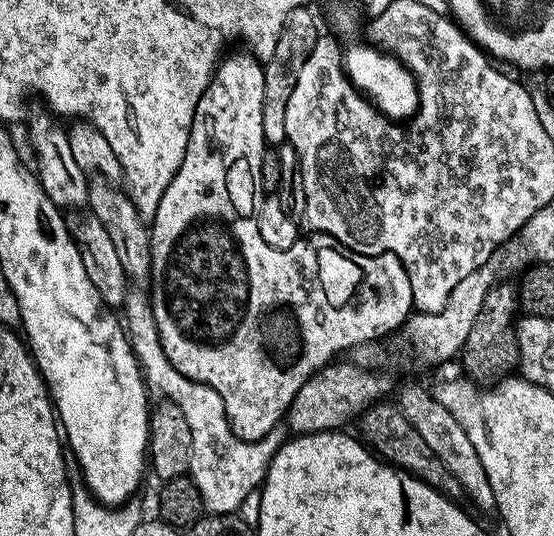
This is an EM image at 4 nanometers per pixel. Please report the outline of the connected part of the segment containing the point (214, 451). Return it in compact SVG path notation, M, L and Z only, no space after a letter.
M133 286L126 291L123 324L127 329L129 342L133 345L133 353L137 356L137 363L143 369L145 383L150 393L175 402L175 406L183 410L183 415L187 417L187 422L191 426L193 444L191 475L201 485L200 496L203 498L205 512L236 513L243 498L258 491L264 484L273 455L283 443L282 437L270 434L258 440L240 440L233 433L225 416L223 398L219 398L219 394L211 390L211 386L200 384L179 374L179 370L171 366L167 354L163 354L163 346L159 342L159 330L153 317L153 305L150 297L140 287Z

